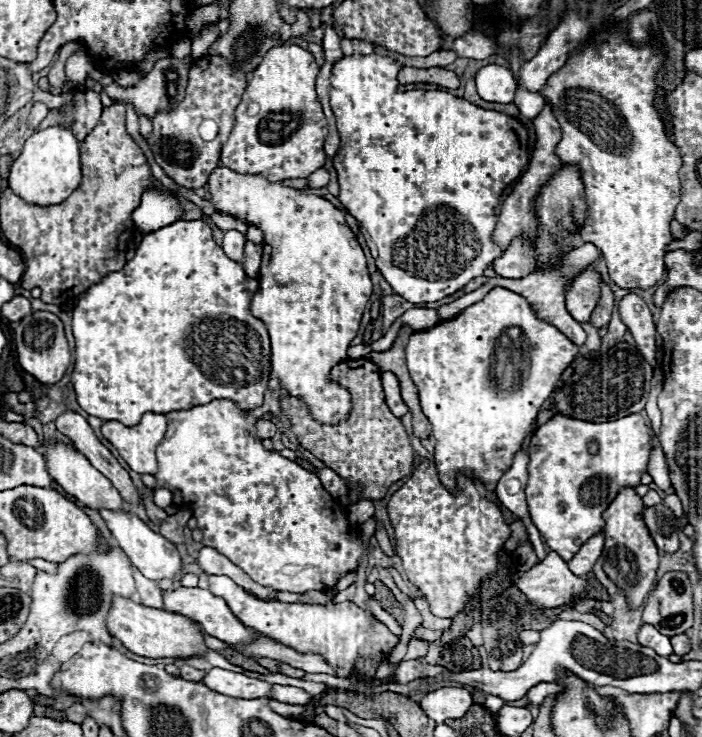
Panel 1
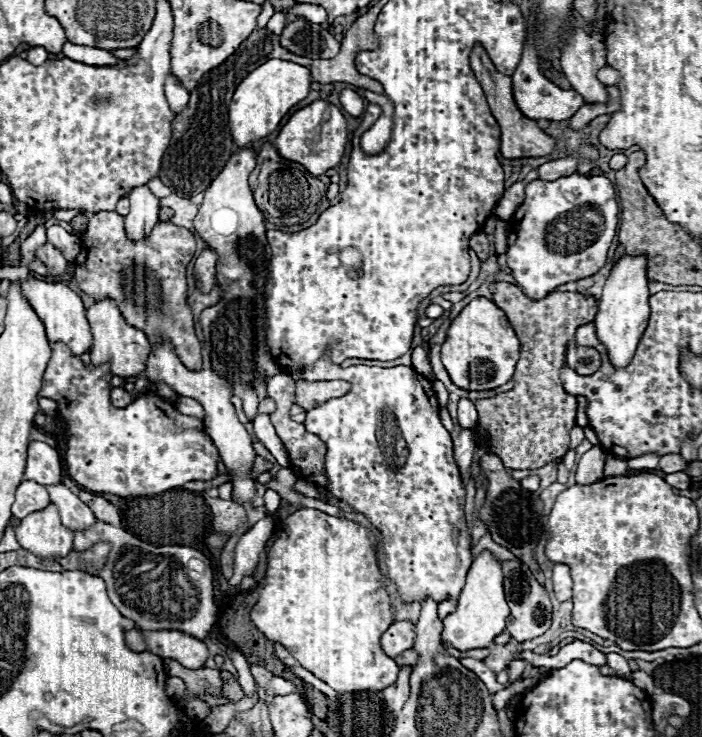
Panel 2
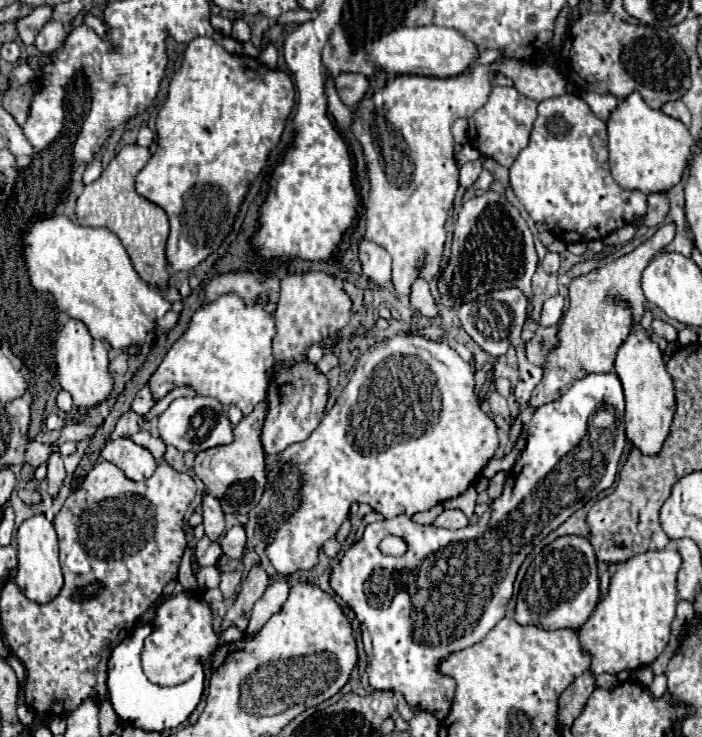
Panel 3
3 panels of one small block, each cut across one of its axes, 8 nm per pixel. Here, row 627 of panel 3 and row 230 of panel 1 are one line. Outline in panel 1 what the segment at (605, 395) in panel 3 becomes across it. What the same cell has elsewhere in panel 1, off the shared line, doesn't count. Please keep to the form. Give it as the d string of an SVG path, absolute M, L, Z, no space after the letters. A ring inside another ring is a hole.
M352 54L352 56L344 56L340 58L334 66L332 66L332 74L330 74L330 106L334 110L336 116L336 126L338 126L338 134L340 134L340 150L334 156L334 168L338 172L338 184L340 184L340 194L338 200L344 204L344 208L358 220L360 228L364 228L376 250L372 250L372 256L376 260L376 266L380 270L380 274L386 278L386 282L394 288L394 292L398 296L402 296L408 302L420 304L420 302L436 302L442 300L458 290L462 290L470 280L474 280L476 276L482 276L484 270L502 256L502 248L492 240L492 232L496 228L496 208L500 206L500 196L504 192L504 188L516 180L524 166L530 160L528 154L528 130L526 126L516 120L516 130L514 130L514 118L496 110L484 110L478 108L476 104L464 100L464 98L456 98L452 94L440 92L440 90L432 90L432 92L400 92L398 90L398 70L402 68L402 64L398 60L392 60L390 56L378 56L378 54ZM422 216L422 244L396 244L400 240L404 240L408 234L412 234L412 230L416 228L418 220Z

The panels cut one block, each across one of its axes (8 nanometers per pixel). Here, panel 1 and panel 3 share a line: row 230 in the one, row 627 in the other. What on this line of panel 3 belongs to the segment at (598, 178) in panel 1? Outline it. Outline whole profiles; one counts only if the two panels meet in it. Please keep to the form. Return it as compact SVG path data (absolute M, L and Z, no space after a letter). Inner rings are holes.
M676 548L666 550L648 550L644 554L638 554L630 558L628 562L620 564L616 568L616 574L610 580L608 596L596 606L594 614L578 628L580 644L584 650L592 654L590 670L598 676L602 672L618 674L620 670L636 670L648 662L654 662L662 650L668 644L670 636L670 624L676 616L676 604L678 604L678 592L676 592L676 576L682 566L682 558Z

